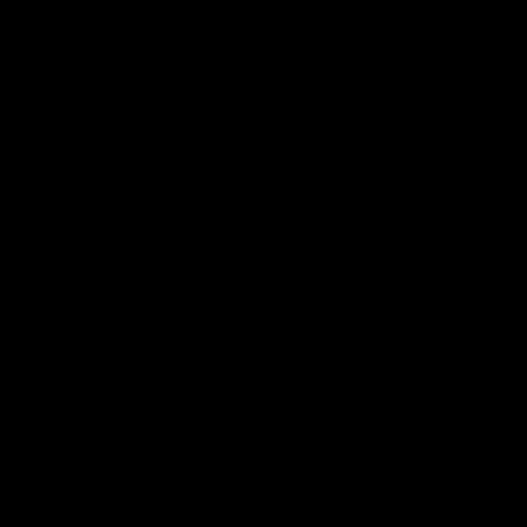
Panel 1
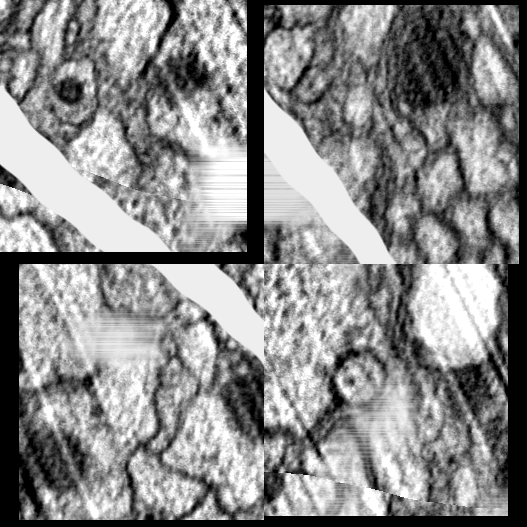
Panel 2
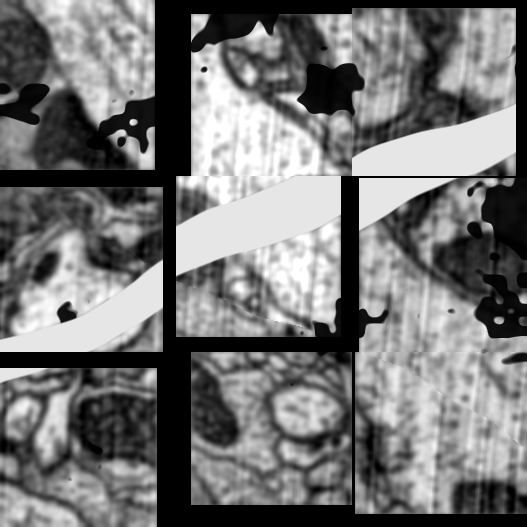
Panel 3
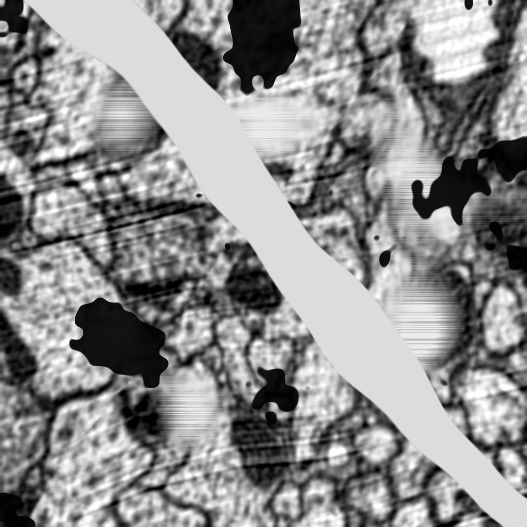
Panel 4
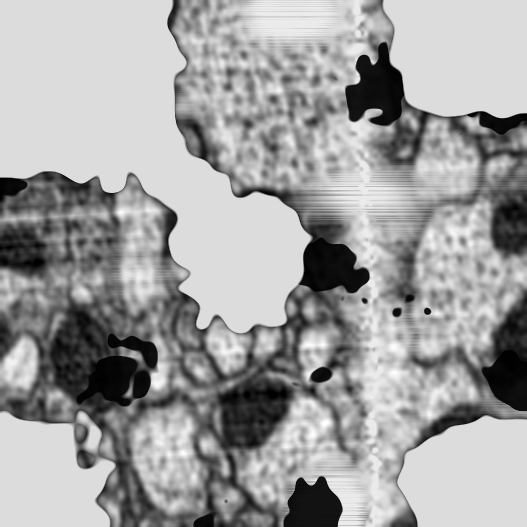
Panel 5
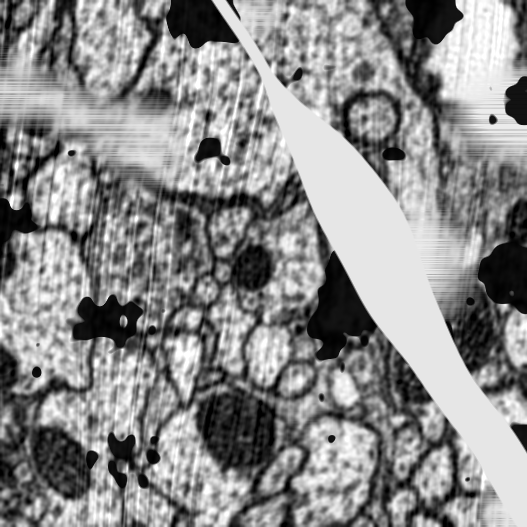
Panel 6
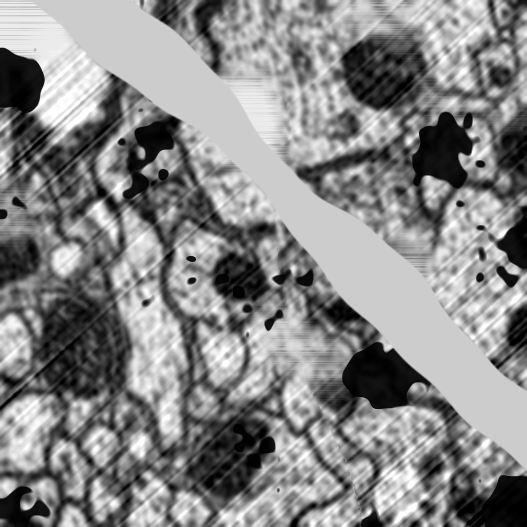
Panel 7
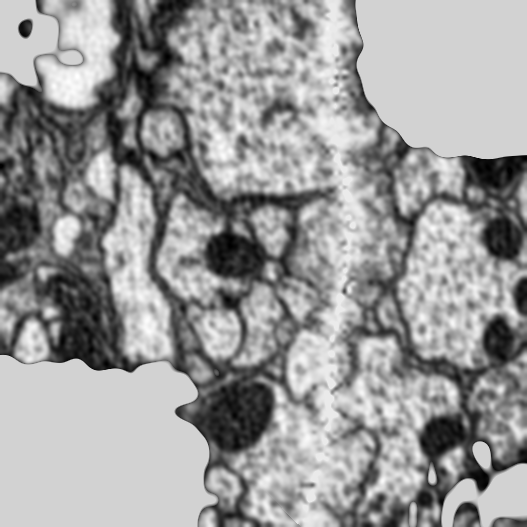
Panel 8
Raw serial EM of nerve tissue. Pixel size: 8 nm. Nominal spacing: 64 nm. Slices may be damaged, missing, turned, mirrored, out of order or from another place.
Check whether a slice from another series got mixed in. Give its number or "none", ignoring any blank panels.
3

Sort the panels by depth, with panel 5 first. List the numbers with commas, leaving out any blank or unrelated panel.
5, 6, 2, 8, 7, 4

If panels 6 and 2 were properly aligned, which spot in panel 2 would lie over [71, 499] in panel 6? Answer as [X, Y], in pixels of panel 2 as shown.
[65, 497]

